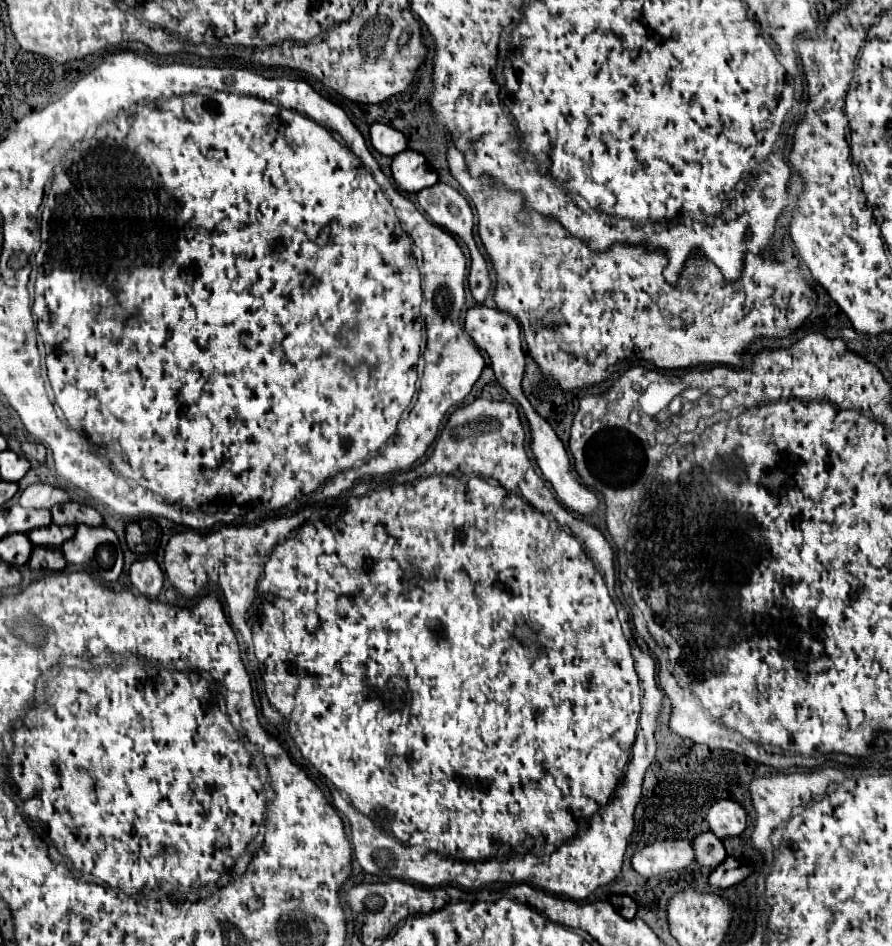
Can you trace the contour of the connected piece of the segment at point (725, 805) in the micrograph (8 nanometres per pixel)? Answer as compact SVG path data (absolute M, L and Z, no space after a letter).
M730 799L716 801L710 807L706 819L708 819L710 831L714 831L714 835L718 839L740 835L746 829L746 811L744 811L744 807L738 805L736 801L730 801Z

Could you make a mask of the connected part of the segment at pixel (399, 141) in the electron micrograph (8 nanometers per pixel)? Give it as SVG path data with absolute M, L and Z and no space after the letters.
M374 123L370 127L370 143L380 155L386 155L386 157L394 157L408 149L406 137L400 131L396 131L384 123Z

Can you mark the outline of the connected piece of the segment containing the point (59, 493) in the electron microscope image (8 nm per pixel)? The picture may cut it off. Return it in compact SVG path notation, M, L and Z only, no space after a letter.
M36 483L36 485L30 485L20 495L18 503L20 503L20 507L26 507L26 509L52 509L54 505L62 505L68 501L70 501L70 497L66 491Z

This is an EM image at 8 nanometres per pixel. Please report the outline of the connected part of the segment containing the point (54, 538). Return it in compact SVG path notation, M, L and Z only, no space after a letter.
M50 525L44 529L34 529L28 533L30 541L34 547L38 545L46 545L48 549L60 549L70 537L74 537L76 527L58 527L58 525Z

